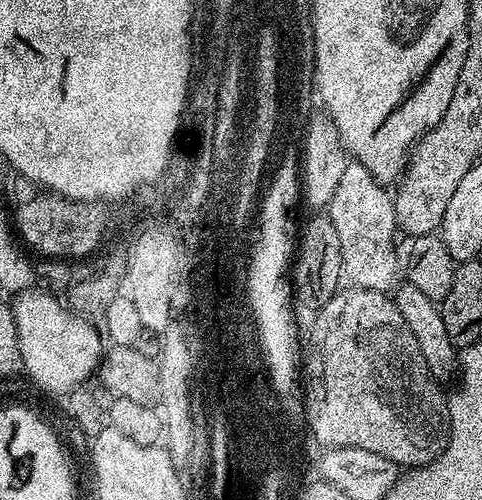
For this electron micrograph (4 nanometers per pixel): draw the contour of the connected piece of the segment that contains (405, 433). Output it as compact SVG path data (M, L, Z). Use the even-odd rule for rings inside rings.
M345 286L338 290L326 305L315 312L312 317L313 325L309 328L309 342L305 350L309 353L307 361L309 365L303 368L304 399L305 399L305 421L308 431L315 438L319 438L321 443L327 446L337 446L346 448L355 446L359 450L371 450L375 454L383 454L391 462L395 462L402 469L421 468L424 464L429 464L441 455L441 451L447 446L449 441L449 402L446 389L441 389L438 377L427 366L423 358L423 350L419 350L419 342L415 342L415 334L403 322L403 314L399 314L396 299L390 298L384 292L367 290L356 286Z

